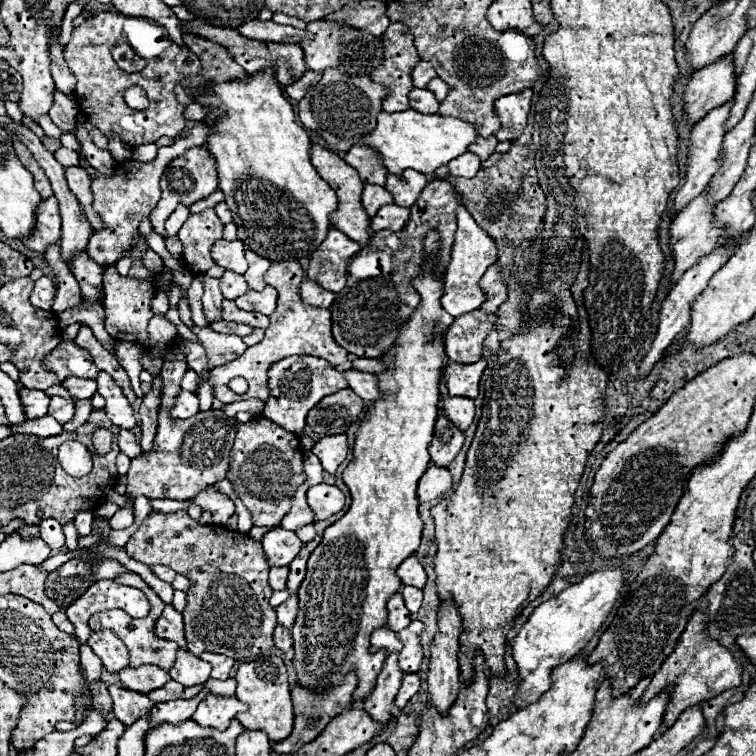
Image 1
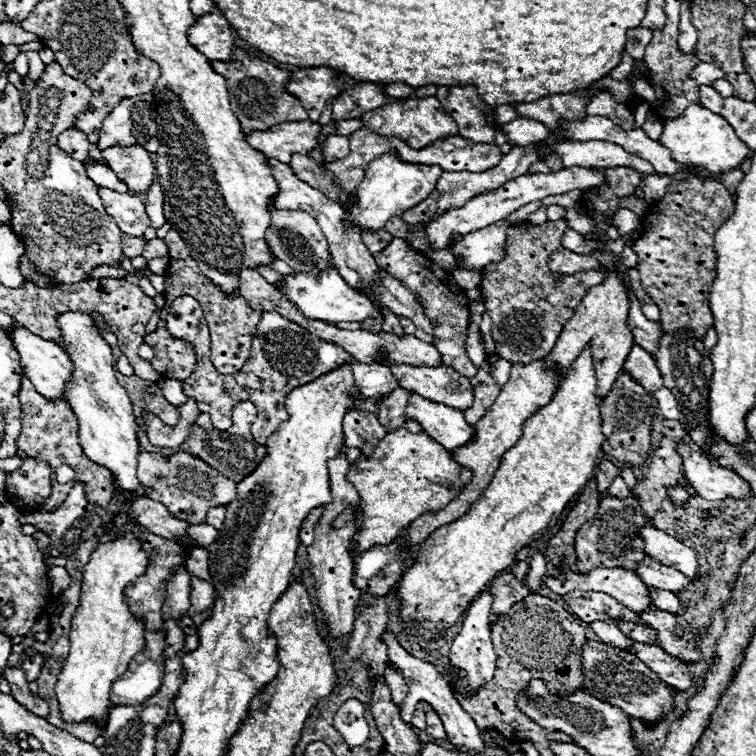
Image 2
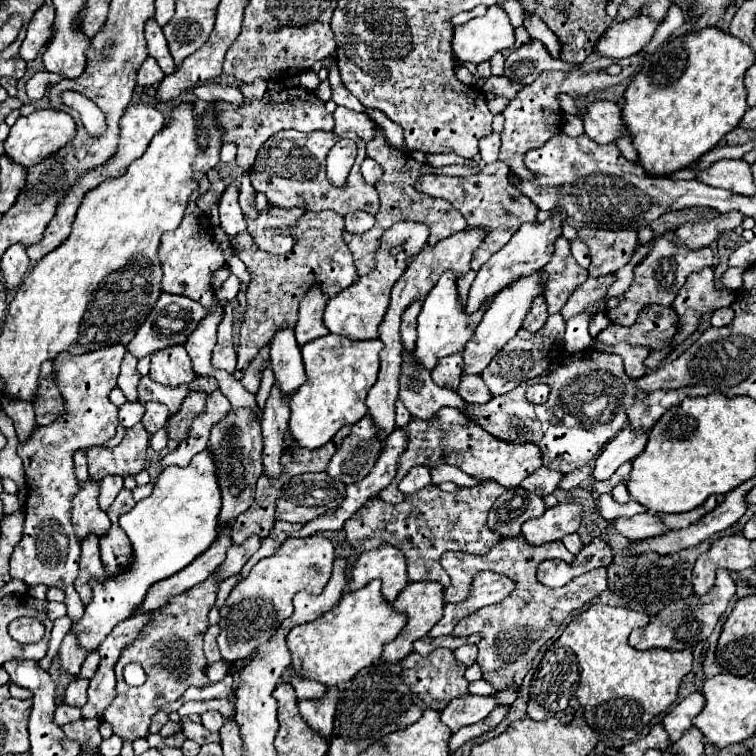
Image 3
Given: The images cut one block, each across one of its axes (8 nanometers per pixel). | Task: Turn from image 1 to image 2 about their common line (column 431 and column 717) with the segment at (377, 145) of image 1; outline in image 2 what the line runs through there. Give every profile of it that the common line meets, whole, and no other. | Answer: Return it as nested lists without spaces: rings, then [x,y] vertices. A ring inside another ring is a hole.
[[[690,104],[688,110],[684,110],[684,116],[678,116],[676,120],[668,120],[664,124],[662,136],[658,140],[666,148],[670,148],[672,158],[680,164],[692,164],[702,166],[714,174],[724,174],[740,168],[744,160],[748,158],[748,146],[736,136],[734,128],[718,114],[710,112],[708,108],[700,104]]]

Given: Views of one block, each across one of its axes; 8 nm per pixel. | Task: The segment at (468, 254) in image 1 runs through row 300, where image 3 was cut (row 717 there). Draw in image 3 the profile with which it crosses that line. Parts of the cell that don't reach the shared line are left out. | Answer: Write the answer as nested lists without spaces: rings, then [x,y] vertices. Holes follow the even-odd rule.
[[[506,688],[494,696],[462,696],[452,700],[442,712],[442,722],[452,730],[458,732],[462,726],[476,724],[488,716],[496,706],[510,706],[516,700],[518,692]]]

